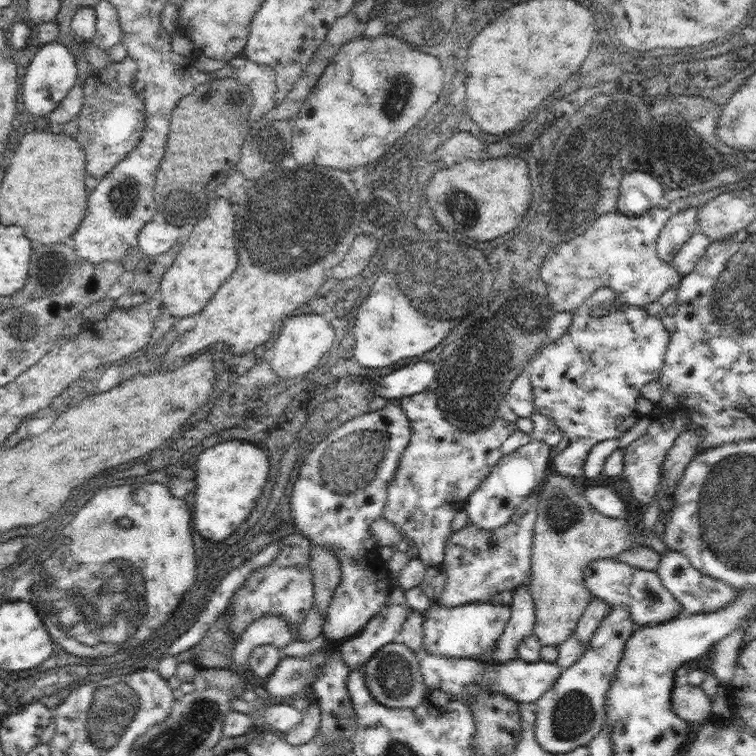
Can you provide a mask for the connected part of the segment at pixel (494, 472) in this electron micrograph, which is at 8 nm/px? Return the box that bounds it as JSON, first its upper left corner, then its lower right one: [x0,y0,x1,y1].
[463,439,552,530]

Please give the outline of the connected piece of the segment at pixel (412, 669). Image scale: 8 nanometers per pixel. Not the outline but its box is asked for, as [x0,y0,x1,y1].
[364,641,426,710]

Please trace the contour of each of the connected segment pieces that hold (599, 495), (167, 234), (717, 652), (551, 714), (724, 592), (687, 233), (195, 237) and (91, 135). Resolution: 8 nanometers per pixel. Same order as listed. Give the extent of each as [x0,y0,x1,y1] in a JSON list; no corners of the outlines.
[[584,486,630,519],[137,219,180,255],[710,629,744,687],[534,605,634,753],[655,549,739,613],[657,209,698,263],[159,198,238,320],[74,56,145,179]]

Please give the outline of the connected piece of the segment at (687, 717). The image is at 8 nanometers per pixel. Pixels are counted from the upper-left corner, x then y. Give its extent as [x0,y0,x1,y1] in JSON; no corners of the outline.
[670,683,713,724]

